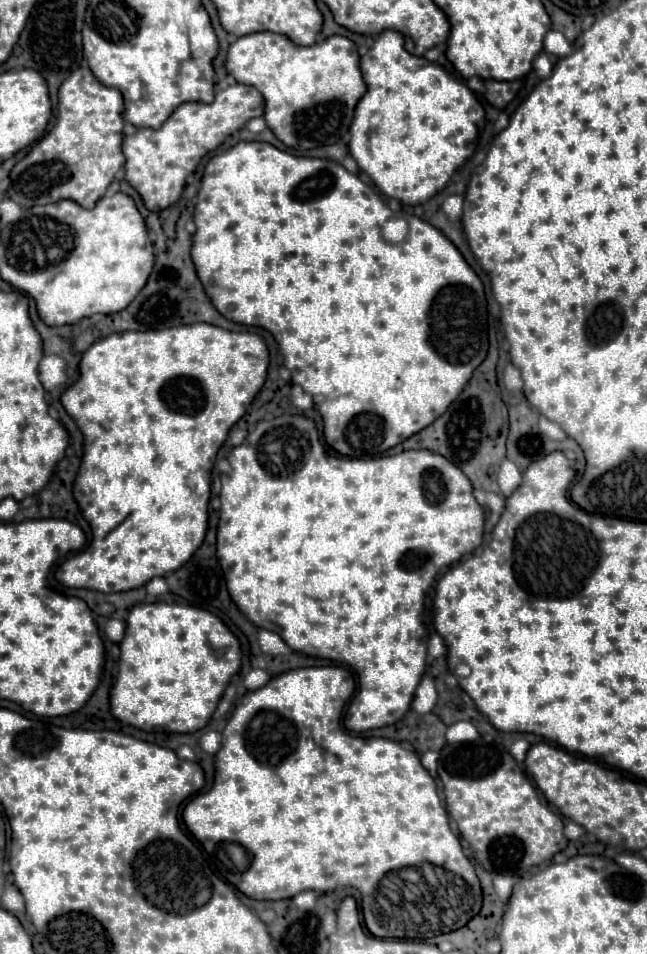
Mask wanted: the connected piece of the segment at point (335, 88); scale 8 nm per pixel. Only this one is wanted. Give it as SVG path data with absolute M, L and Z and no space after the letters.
M256 32L256 34L246 34L246 36L240 36L236 42L230 44L230 50L226 54L226 72L232 74L236 78L236 82L240 84L246 84L246 86L254 86L262 96L264 96L264 120L268 124L268 128L274 132L274 136L284 142L288 148L294 148L294 150L310 150L310 148L316 148L316 146L324 146L324 144L334 144L338 142L350 128L350 122L352 122L352 116L354 116L354 106L356 102L362 98L362 94L366 92L366 84L362 80L362 74L360 74L360 64L358 64L358 48L354 42L350 42L348 38L344 36L330 36L322 42L316 42L312 46L296 46L292 44L288 38L280 36L280 34L274 34L274 32Z

